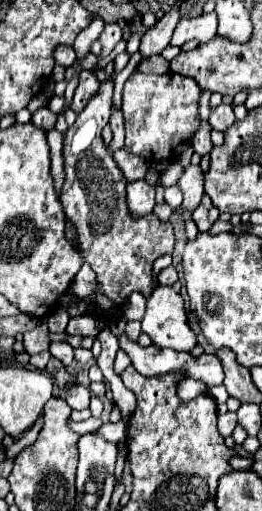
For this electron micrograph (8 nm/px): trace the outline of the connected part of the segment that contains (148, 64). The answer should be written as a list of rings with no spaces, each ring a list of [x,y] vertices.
[[[151,55],[151,57],[143,59],[137,69],[143,71],[143,73],[157,73],[157,75],[163,75],[163,73],[169,73],[169,61],[165,61],[161,55]]]

